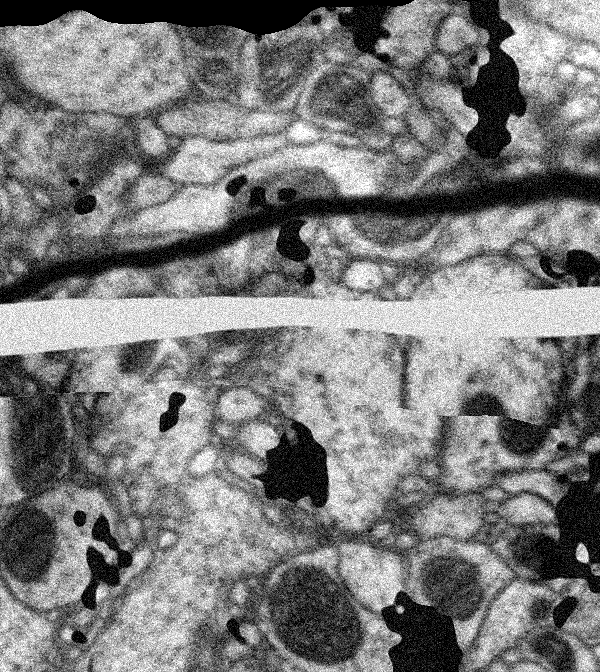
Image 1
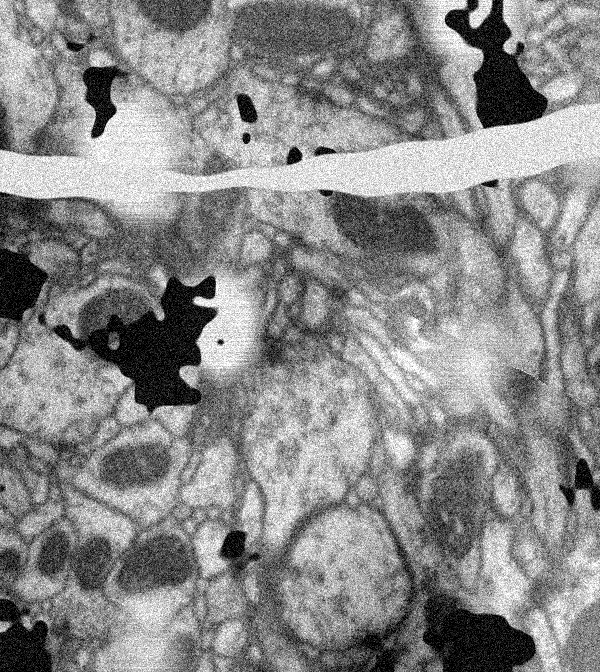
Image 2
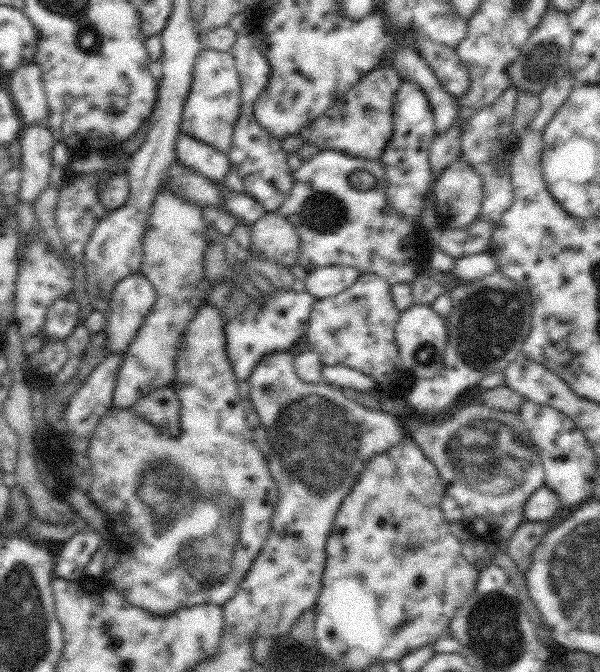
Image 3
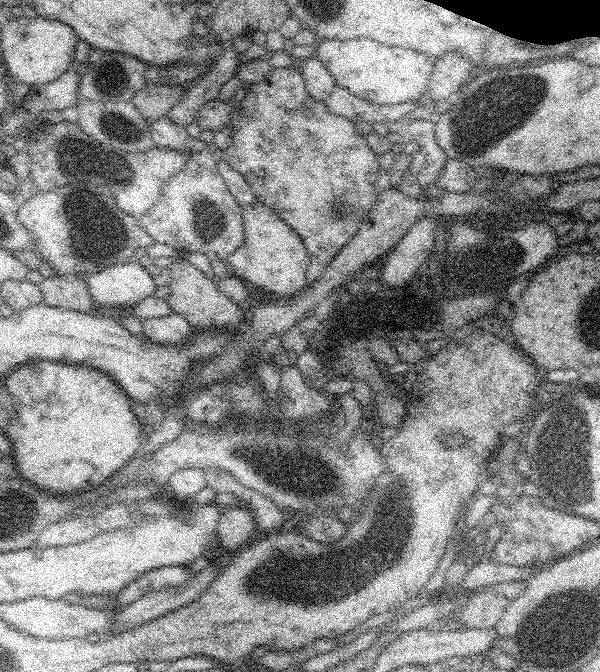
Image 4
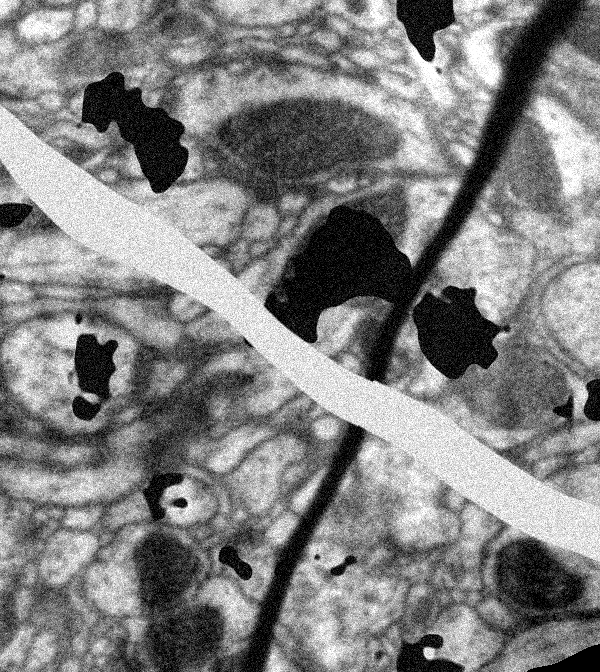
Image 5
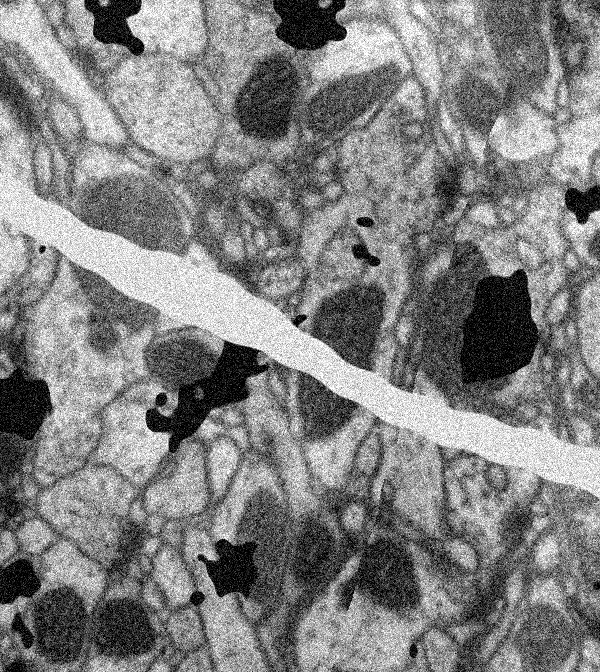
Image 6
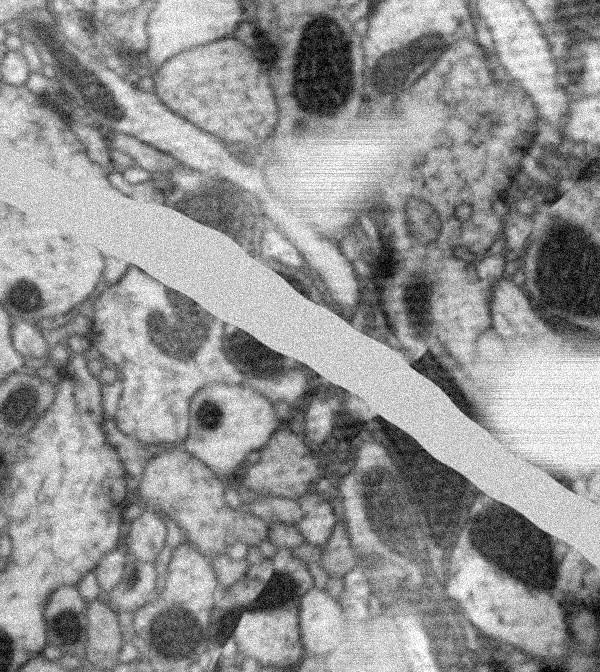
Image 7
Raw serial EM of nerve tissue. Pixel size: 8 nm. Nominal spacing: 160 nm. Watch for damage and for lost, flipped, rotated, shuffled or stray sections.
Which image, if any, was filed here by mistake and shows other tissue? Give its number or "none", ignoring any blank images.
3

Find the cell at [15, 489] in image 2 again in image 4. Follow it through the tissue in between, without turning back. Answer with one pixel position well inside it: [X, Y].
[153, 101]

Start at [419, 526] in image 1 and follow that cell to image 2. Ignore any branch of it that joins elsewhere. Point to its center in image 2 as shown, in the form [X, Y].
[212, 486]

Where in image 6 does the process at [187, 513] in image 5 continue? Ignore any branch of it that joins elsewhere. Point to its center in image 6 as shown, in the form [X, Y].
[167, 570]

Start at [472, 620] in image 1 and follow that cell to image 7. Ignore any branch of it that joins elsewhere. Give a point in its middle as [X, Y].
[194, 496]

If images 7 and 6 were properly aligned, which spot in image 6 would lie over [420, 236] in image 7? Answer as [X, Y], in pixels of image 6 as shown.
[354, 268]

